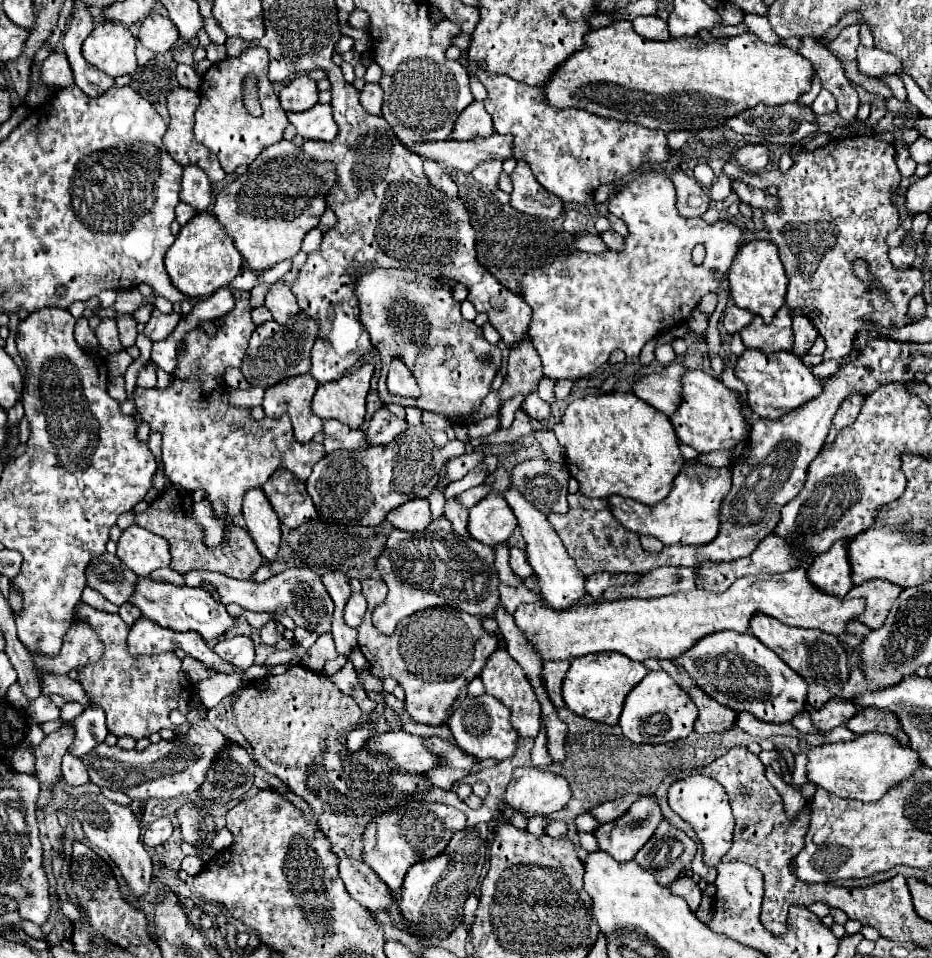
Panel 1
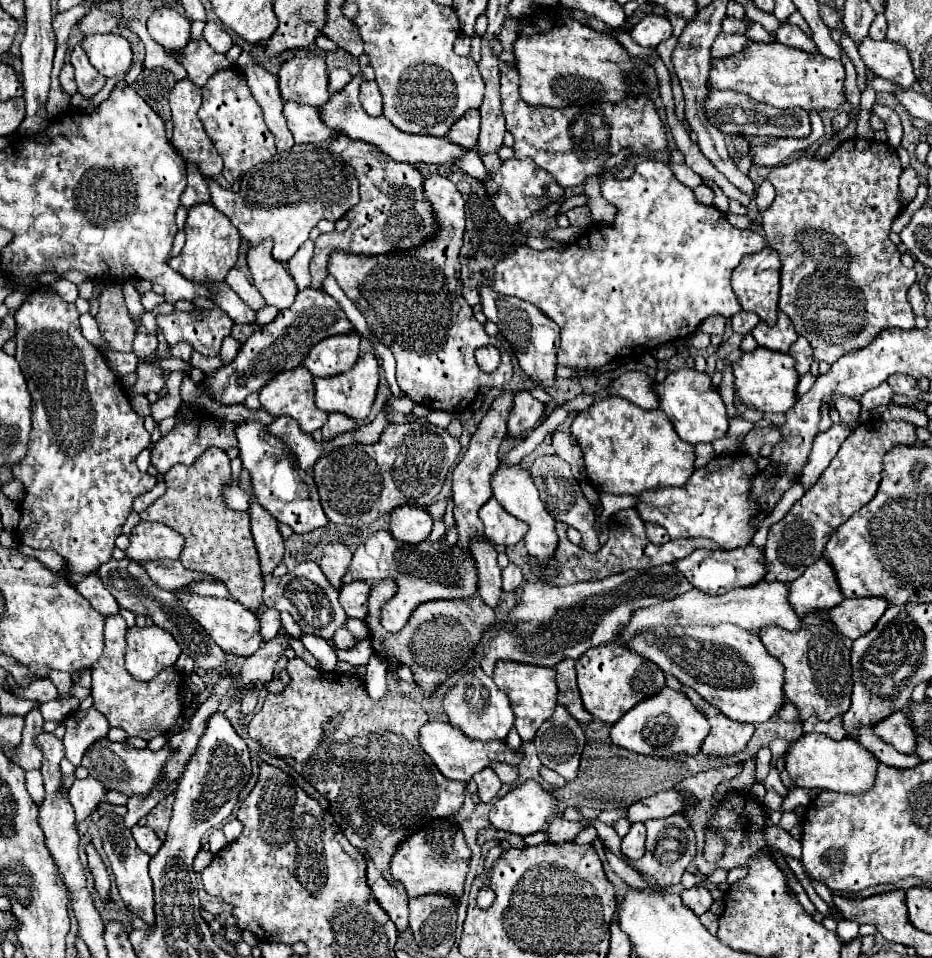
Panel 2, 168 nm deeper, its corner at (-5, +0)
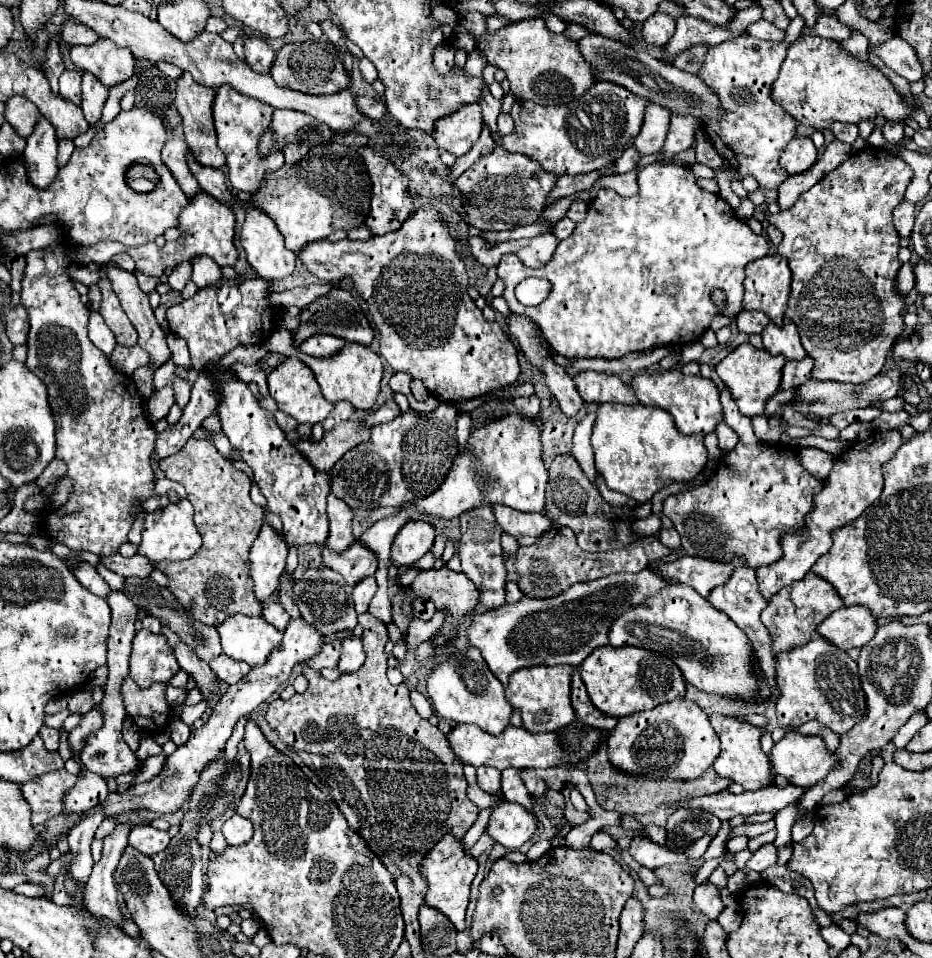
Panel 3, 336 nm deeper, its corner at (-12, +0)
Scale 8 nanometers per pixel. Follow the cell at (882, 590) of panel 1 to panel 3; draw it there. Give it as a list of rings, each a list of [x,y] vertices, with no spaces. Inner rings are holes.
[[[840,608],[830,614],[816,632],[836,648],[848,652],[850,648],[862,648],[876,634],[876,620],[866,608]]]

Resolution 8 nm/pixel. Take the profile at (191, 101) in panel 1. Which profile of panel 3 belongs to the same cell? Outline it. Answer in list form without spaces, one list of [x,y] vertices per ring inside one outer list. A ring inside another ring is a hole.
[[[184,72],[178,80],[176,80],[176,110],[182,116],[182,124],[184,124],[184,136],[186,136],[186,144],[192,150],[194,158],[202,164],[202,166],[210,166],[210,168],[224,168],[226,160],[222,150],[216,144],[216,130],[214,130],[214,118],[212,118],[212,104],[214,104],[214,96],[216,96],[216,88],[206,88],[202,84],[196,84],[196,80]]]

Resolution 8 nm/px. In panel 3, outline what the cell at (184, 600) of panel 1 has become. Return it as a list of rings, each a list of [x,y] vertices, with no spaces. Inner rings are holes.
[[[232,616],[216,630],[222,638],[224,654],[234,660],[248,662],[252,668],[262,666],[272,650],[282,648],[282,632],[262,618]]]

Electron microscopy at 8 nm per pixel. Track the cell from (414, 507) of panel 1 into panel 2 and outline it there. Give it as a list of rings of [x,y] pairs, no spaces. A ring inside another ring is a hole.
[[[399,506],[391,512],[391,534],[397,540],[417,544],[431,534],[433,518],[427,510],[417,506]]]

